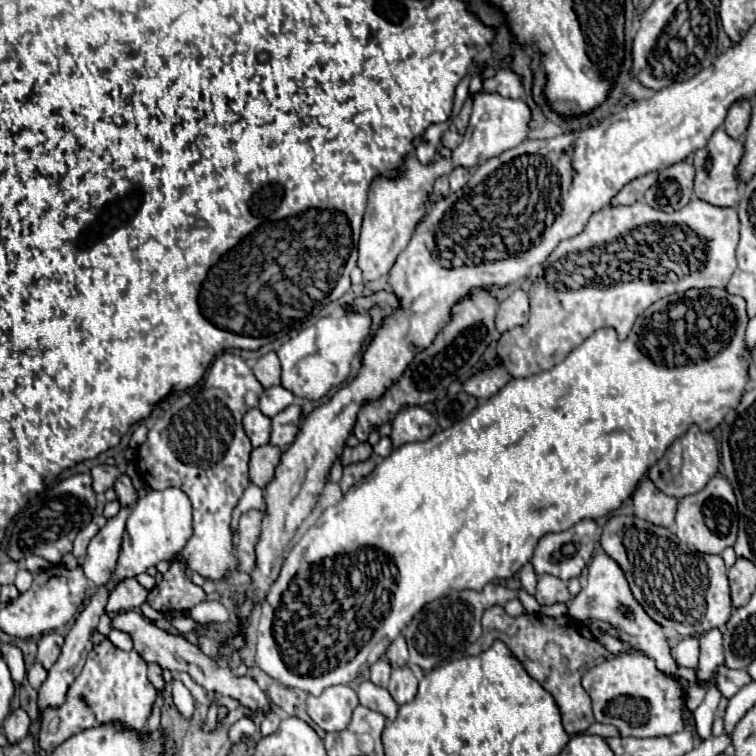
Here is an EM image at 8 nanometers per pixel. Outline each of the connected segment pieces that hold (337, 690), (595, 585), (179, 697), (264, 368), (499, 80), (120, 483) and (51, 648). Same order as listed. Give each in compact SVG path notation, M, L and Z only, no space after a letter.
M330 686L320 696L308 696L308 716L326 732L340 732L348 728L352 710L360 704L350 686Z
M600 552L590 562L588 584L586 584L586 588L582 588L582 592L576 598L570 600L568 616L572 616L574 620L580 620L580 622L586 622L586 620L610 622L618 632L622 632L620 638L624 642L630 642L630 644L638 642L638 646L632 646L632 648L654 658L660 672L674 676L676 664L674 664L674 658L670 656L670 648L666 644L662 628L656 626L656 622L652 622L652 618L648 618L648 614L642 610L642 606L632 598L632 592L628 588L624 572L620 570L620 566L616 566L616 562L612 562L612 558L608 558L608 554Z
M180 680L172 682L172 696L174 696L174 704L180 710L180 714L184 718L190 718L194 714L194 698L192 698L190 690Z
M268 352L268 354L260 356L252 370L264 388L280 384L280 360L278 360L276 352Z
M502 68L496 72L494 78L486 80L482 90L488 92L498 92L506 98L524 98L524 86L522 86L522 76L516 74L510 68Z
M122 474L122 476L116 480L116 486L114 486L114 488L116 488L118 500L120 500L122 506L124 506L124 504L128 504L128 506L134 504L134 500L136 500L136 490L134 490L128 474Z
M50 632L44 634L38 642L38 654L36 658L44 664L44 668L52 668L52 664L58 660L60 656L60 648L64 644L64 636L58 632Z

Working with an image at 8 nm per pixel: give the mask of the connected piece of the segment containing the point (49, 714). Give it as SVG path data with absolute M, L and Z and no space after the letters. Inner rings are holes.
M104 638L104 642L100 646L94 646L94 650L88 654L80 676L68 688L66 702L58 708L42 712L42 732L38 744L46 754L52 754L56 746L66 742L72 734L112 722L120 722L128 730L142 732L148 718L152 716L156 696L158 690L148 682L148 664L140 658L140 654L136 650L124 652ZM56 718L58 732L54 728Z

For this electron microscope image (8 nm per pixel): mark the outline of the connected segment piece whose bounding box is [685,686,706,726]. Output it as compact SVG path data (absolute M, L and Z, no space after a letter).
M694 686L686 693L685 696L686 707L691 713L691 721L694 726L695 726L694 710L703 701L705 695L706 695L706 688L702 686Z

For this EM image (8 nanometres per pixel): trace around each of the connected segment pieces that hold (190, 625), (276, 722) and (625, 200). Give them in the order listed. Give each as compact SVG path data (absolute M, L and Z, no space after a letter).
M168 616L168 620L170 620L170 624L172 626L176 626L178 628L178 632L182 632L182 634L186 634L186 632L194 632L194 630L198 630L198 624L192 620L192 618L188 618L188 616Z
M268 712L260 724L260 730L262 730L262 736L268 736L268 734L274 734L280 726L280 716L276 712Z
M652 172L652 174L646 174L646 176L640 176L632 182L628 182L612 200L612 206L618 206L618 204L634 204L638 200L644 198L644 192L656 182L658 174Z

